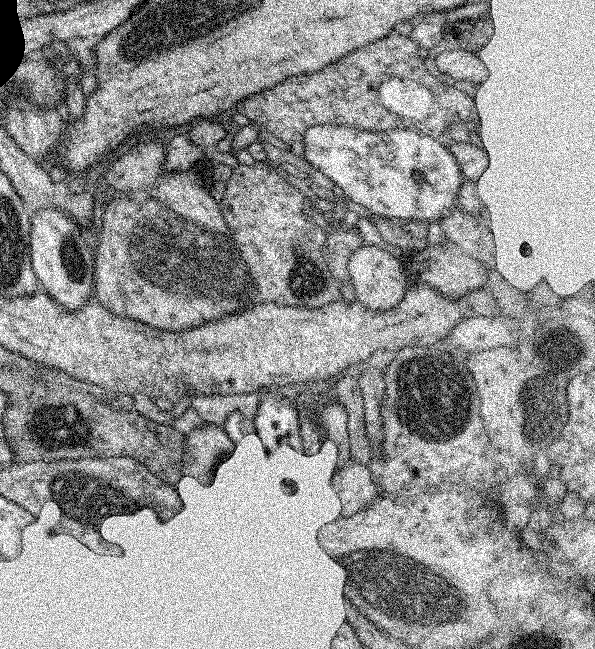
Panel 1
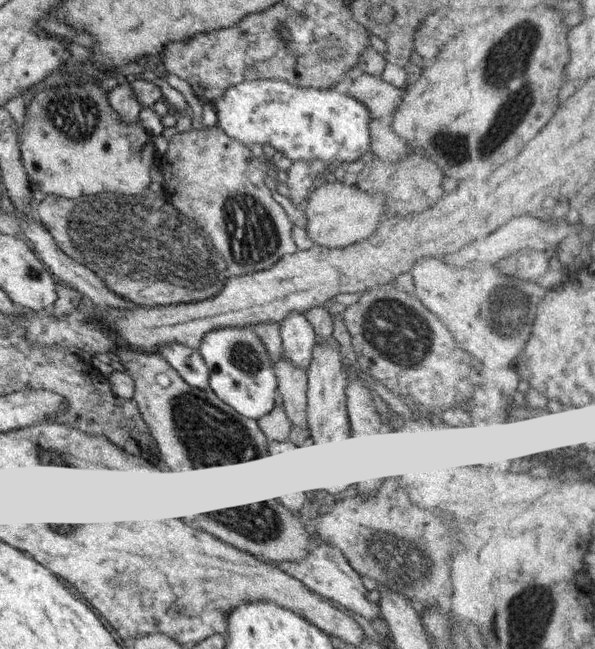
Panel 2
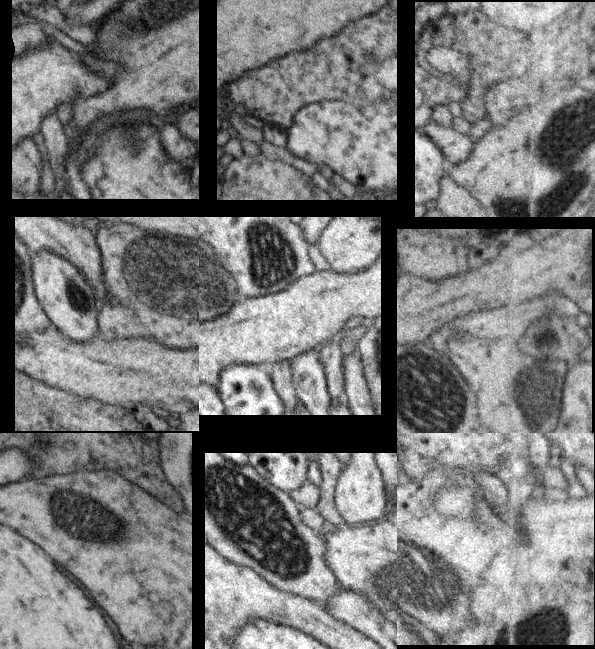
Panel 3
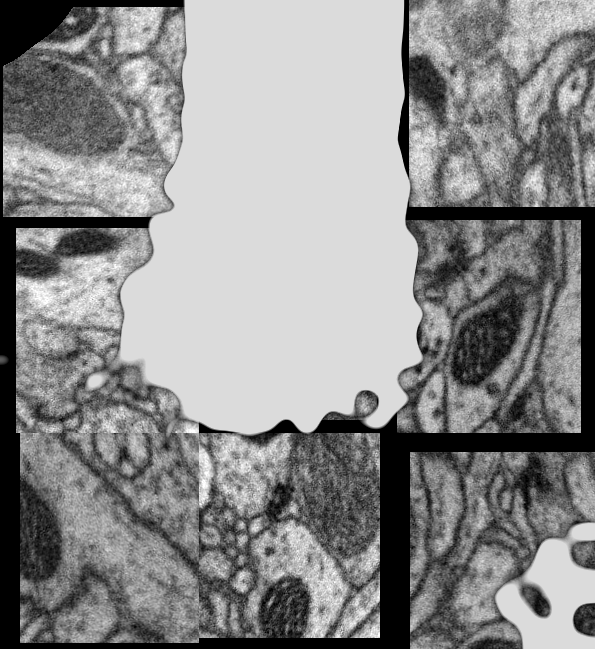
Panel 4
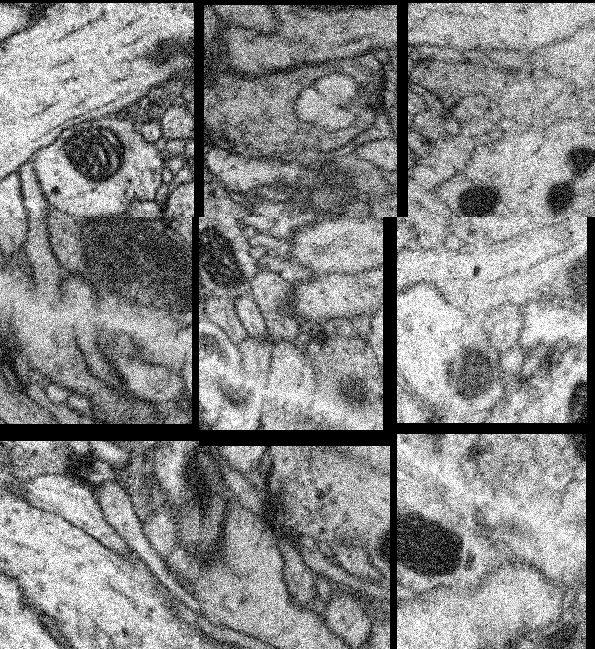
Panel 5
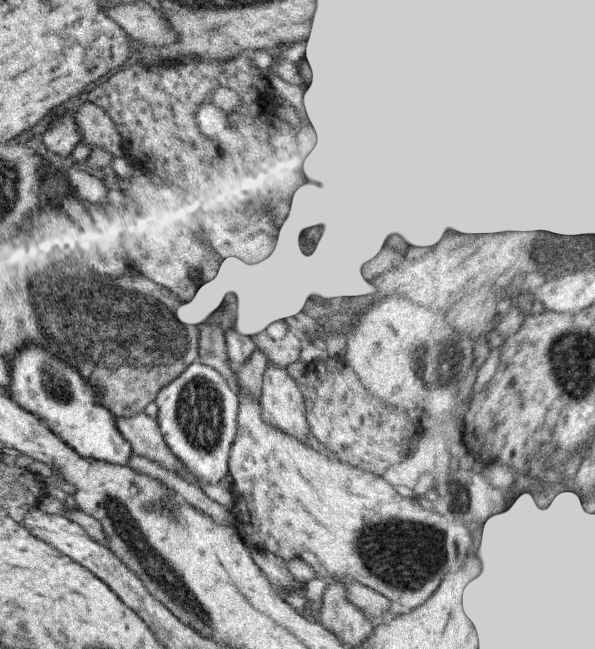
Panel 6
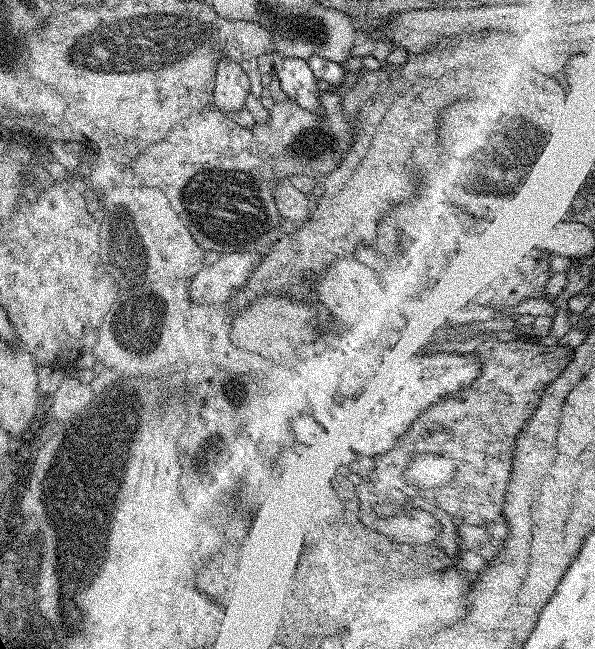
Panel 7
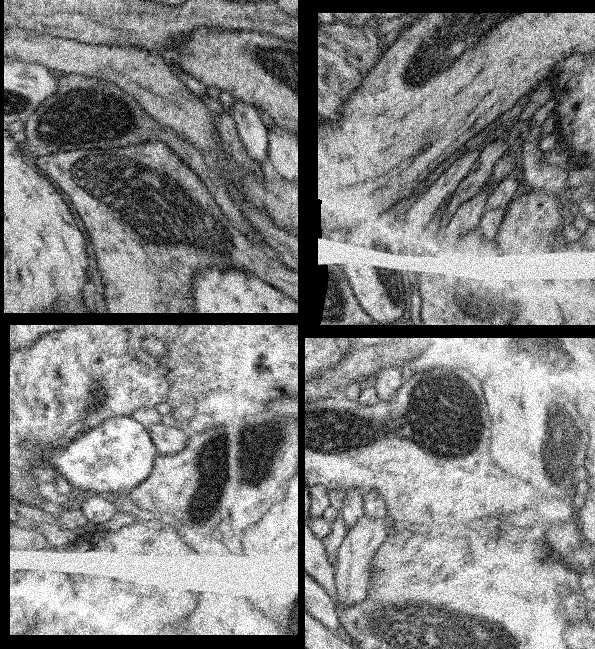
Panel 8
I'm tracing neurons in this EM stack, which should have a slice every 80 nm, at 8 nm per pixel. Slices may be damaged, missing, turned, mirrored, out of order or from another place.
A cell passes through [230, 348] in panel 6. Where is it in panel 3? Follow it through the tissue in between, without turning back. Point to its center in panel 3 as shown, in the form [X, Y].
[308, 380]

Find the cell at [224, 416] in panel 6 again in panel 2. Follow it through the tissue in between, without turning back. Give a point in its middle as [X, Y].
[242, 376]

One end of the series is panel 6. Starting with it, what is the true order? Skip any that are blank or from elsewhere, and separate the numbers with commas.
6, 5, 4, 2, 3, 1, 7, 8

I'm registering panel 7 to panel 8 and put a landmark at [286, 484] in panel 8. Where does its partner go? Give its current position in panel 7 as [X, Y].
[184, 462]

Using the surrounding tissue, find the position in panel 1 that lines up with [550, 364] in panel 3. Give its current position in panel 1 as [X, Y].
[557, 367]

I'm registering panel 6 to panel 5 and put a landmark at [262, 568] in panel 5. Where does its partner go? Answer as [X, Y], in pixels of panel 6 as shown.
[244, 578]

